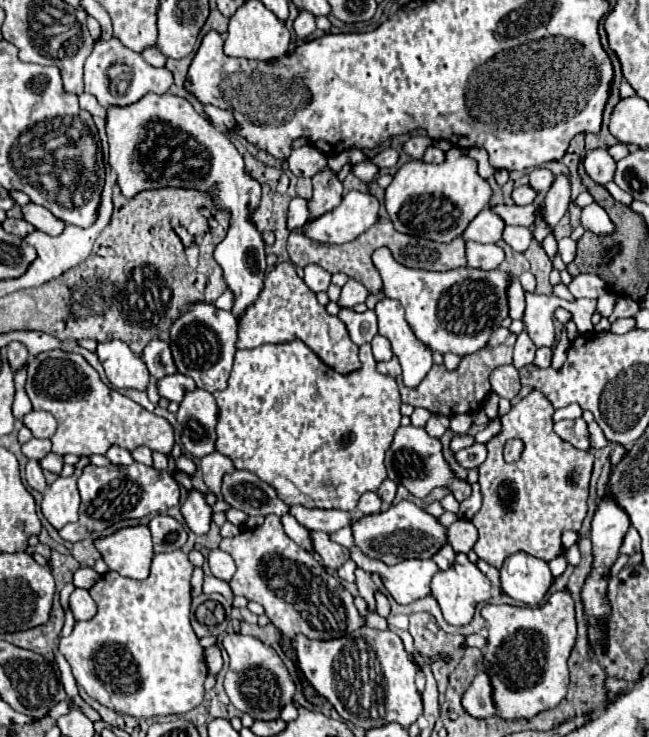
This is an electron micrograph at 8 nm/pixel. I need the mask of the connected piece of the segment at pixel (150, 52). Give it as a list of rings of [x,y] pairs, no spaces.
[[[148,48],[146,52],[142,52],[144,60],[150,64],[150,66],[166,66],[166,56],[162,56],[162,52],[158,52],[158,48]]]

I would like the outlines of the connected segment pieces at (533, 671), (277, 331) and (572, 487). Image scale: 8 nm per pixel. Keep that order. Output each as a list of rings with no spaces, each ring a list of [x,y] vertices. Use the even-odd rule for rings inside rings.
[[[554,592],[544,606],[494,606],[482,608],[482,618],[488,628],[488,644],[482,652],[482,668],[490,676],[492,700],[496,704],[498,716],[502,720],[530,720],[540,712],[556,708],[564,696],[570,682],[568,658],[576,642],[576,620],[574,620],[574,600],[568,592]]]
[[[276,264],[272,272],[264,278],[264,290],[258,296],[258,304],[246,310],[246,316],[238,322],[238,342],[242,350],[252,350],[262,344],[284,344],[292,340],[302,340],[326,366],[340,374],[350,374],[360,370],[358,346],[350,340],[346,324],[338,316],[330,316],[322,304],[318,304],[316,294],[304,284],[296,274],[292,264]]]
[[[533,390],[516,406],[512,406],[512,410],[508,414],[500,416],[502,430],[486,442],[488,458],[478,466],[482,508],[472,520],[472,524],[476,526],[476,530],[480,534],[480,538],[474,546],[474,552],[478,554],[480,560],[486,560],[488,564],[492,564],[498,570],[502,568],[504,560],[516,552],[526,552],[526,554],[546,560],[546,562],[558,558],[562,554],[562,532],[564,530],[578,532],[582,526],[582,520],[586,518],[594,456],[592,456],[592,452],[578,450],[572,444],[568,444],[566,440],[562,440],[554,432],[552,414],[554,414],[554,406],[542,392]],[[512,438],[520,438],[524,442],[524,450],[522,450],[518,462],[506,464],[502,458],[502,450],[504,450],[504,444]]]

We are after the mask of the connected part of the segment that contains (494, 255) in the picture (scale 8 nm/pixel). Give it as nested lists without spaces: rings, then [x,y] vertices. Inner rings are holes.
[[[466,242],[466,260],[470,268],[494,270],[504,260],[504,250],[496,244],[478,244]]]

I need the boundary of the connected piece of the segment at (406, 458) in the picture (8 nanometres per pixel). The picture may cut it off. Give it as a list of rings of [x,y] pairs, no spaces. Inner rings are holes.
[[[400,426],[396,430],[394,442],[392,442],[390,450],[386,452],[386,470],[388,470],[388,478],[390,480],[394,480],[396,484],[406,486],[418,498],[424,498],[436,486],[450,486],[458,502],[466,500],[472,494],[472,488],[470,488],[468,482],[456,480],[452,476],[448,464],[442,458],[442,444],[440,444],[440,440],[428,436],[428,432],[424,428]]]

